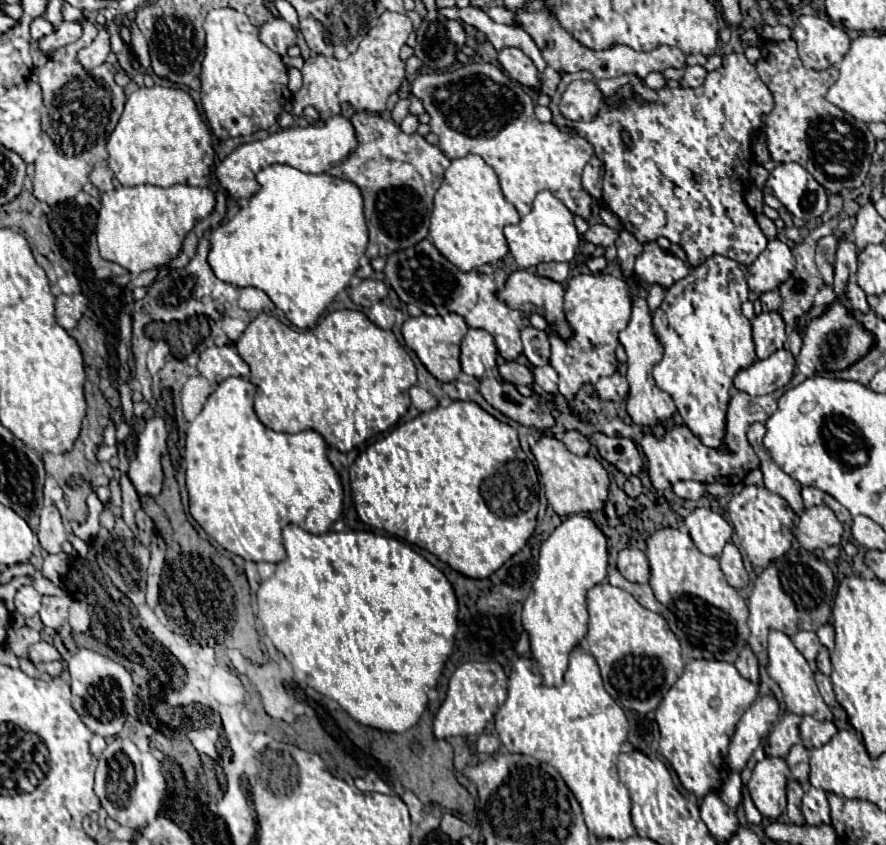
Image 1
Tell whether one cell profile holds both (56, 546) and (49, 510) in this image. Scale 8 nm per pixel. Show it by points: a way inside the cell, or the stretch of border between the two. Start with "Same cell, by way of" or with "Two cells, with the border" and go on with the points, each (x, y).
Same cell, by way of (49, 535)

